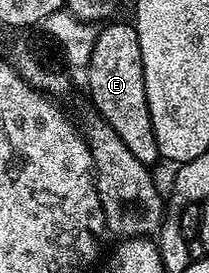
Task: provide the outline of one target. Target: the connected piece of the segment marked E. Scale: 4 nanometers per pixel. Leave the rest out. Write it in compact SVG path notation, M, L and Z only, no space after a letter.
M118 21L107 22L99 30L96 43L92 45L90 61L84 68L86 83L90 86L90 99L94 102L93 110L116 131L116 137L128 145L128 150L132 157L136 157L136 161L154 165L154 162L159 162L160 156L144 93L140 41L133 22L114 22Z

